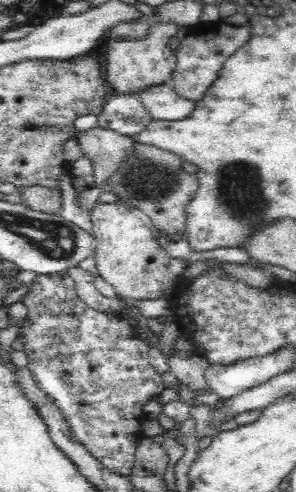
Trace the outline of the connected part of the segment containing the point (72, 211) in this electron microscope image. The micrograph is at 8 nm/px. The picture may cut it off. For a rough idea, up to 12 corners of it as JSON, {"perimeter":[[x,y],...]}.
{"perimeter":[[71,172],[60,177],[58,214],[93,236],[91,212],[77,206]]}

